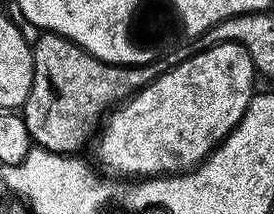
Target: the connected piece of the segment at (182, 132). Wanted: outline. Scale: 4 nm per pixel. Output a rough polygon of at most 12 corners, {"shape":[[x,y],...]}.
{"shape":[[216,43],[105,116],[113,177],[179,175],[255,97],[247,49]]}

